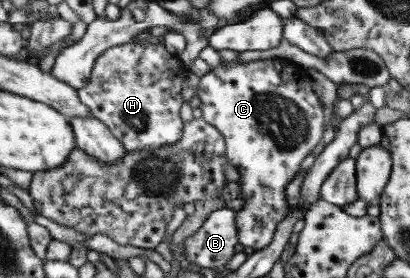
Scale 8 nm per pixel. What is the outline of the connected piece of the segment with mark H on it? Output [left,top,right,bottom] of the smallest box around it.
[78,39,190,151]

